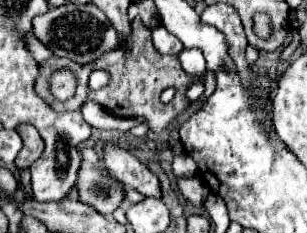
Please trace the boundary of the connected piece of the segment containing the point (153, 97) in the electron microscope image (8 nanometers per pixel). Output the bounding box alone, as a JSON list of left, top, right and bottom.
[43,20,195,132]

